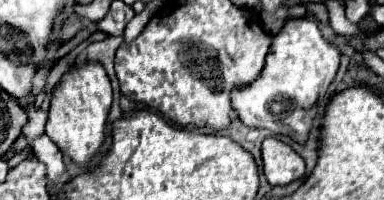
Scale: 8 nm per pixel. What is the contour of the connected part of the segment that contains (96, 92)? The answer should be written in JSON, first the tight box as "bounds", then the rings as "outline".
{"bounds":[46,62,112,164],"outline":[[[86,62],[72,66],[56,84],[50,100],[46,134],[58,144],[58,148],[70,156],[76,164],[88,164],[104,142],[104,126],[112,104],[110,78],[102,64]]]}

